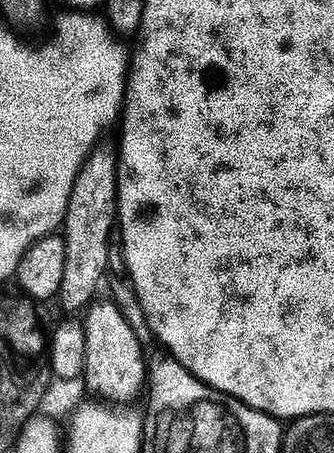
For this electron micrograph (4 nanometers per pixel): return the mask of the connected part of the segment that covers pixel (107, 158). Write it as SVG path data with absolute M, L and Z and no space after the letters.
M104 147L93 148L80 167L62 225L66 246L66 274L62 274L58 304L68 314L83 313L97 299L96 291L100 288L100 279L108 268L108 243L112 236L114 240L114 229L118 224L120 157L115 147Z

